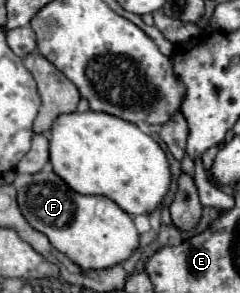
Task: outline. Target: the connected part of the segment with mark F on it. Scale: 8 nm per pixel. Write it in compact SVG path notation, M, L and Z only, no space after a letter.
M42 169L34 175L18 175L18 207L26 221L40 233L44 233L50 243L74 259L80 267L112 267L126 261L138 247L138 231L134 221L126 211L122 211L108 197L80 195L72 191L52 169Z

